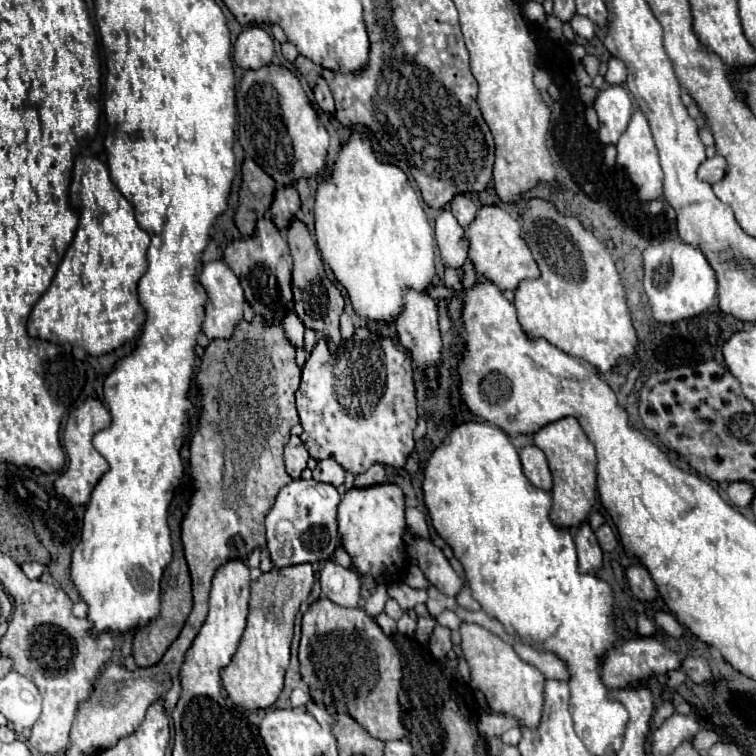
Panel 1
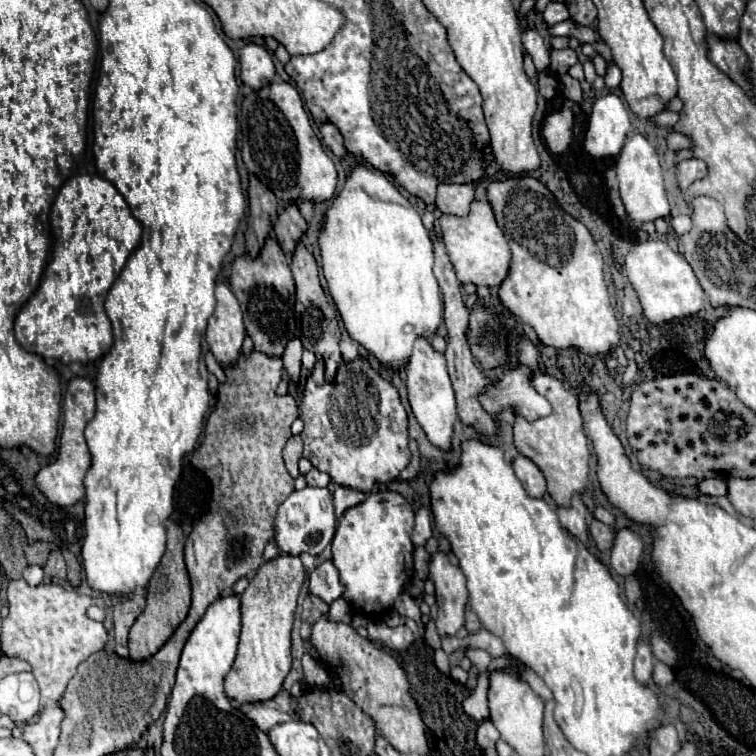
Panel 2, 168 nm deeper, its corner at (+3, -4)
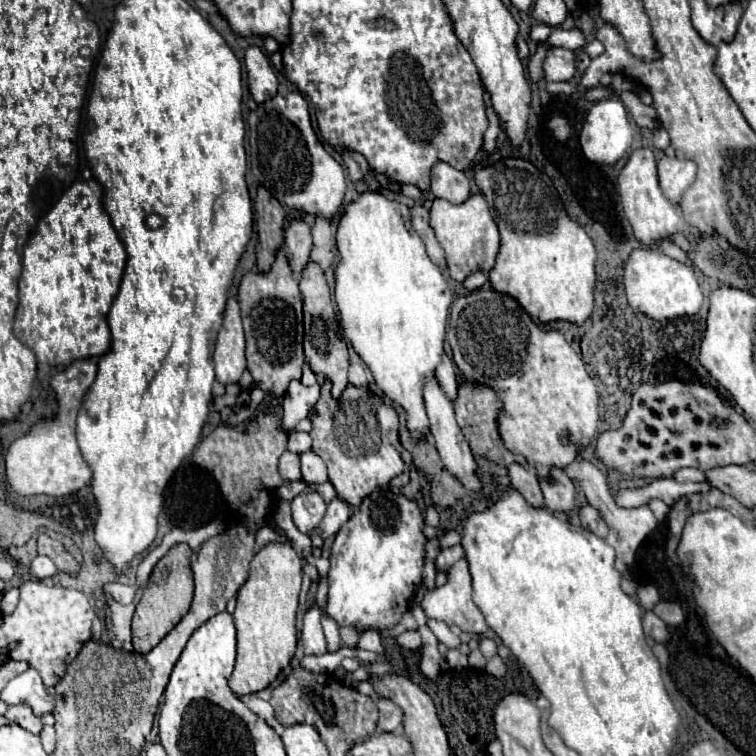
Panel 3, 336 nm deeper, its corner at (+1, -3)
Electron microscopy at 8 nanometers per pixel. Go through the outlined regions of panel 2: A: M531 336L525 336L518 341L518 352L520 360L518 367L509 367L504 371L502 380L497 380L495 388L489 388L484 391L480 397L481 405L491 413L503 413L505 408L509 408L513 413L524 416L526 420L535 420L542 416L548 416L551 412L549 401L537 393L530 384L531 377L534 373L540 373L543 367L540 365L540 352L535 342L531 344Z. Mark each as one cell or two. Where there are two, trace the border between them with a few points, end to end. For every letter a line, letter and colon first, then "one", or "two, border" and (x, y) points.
A: one

